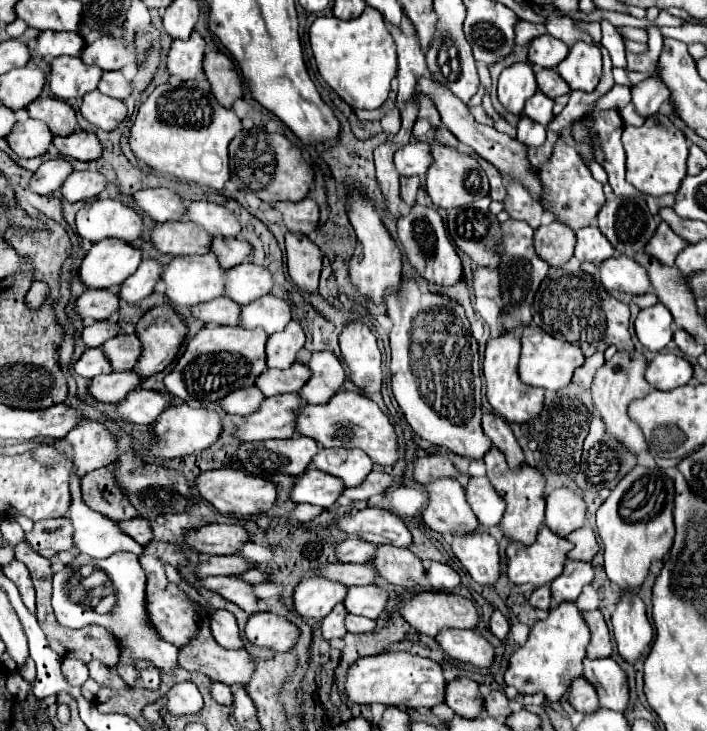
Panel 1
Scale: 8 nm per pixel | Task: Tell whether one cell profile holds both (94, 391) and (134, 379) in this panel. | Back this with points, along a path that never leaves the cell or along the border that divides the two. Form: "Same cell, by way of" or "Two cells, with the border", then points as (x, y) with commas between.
Same cell, by way of (96, 391)

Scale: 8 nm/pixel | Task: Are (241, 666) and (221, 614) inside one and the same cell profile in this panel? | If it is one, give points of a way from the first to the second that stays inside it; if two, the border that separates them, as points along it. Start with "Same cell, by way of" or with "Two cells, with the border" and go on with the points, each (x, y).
Two cells, with the border (207, 616), (209, 620), (209, 629), (212, 633), (213, 639), (215, 639), (215, 641), (218, 644), (221, 644), (221, 647), (232, 650), (243, 648)

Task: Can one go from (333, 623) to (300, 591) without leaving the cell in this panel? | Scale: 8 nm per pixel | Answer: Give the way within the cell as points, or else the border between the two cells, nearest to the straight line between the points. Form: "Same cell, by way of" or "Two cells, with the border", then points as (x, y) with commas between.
Two cells, with the border (321, 622), (330, 613), (330, 610), (333, 609), (335, 605), (337, 605), (337, 603), (342, 603)

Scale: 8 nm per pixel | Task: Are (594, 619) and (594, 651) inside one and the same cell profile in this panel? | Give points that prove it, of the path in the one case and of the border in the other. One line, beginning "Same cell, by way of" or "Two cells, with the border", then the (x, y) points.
Same cell, by way of (596, 635)

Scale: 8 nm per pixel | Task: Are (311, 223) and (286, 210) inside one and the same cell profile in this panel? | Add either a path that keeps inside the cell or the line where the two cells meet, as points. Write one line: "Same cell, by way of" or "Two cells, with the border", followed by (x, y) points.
Same cell, by way of (300, 216)

